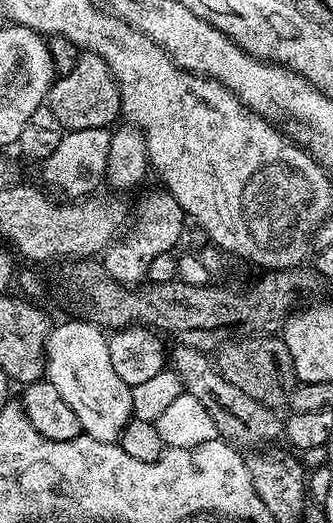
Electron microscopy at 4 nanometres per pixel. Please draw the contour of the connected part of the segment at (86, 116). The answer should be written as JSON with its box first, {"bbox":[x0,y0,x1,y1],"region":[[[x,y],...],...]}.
{"bbox":[46,52,121,131],"region":[[[87,52],[81,53],[78,64],[74,64],[71,72],[61,74],[53,81],[52,87],[48,90],[46,104],[54,112],[54,116],[58,116],[58,120],[64,125],[65,131],[81,130],[82,128],[108,128],[113,125],[111,122],[115,118],[121,117],[120,89],[106,64],[106,60],[102,60],[102,56]]]}

